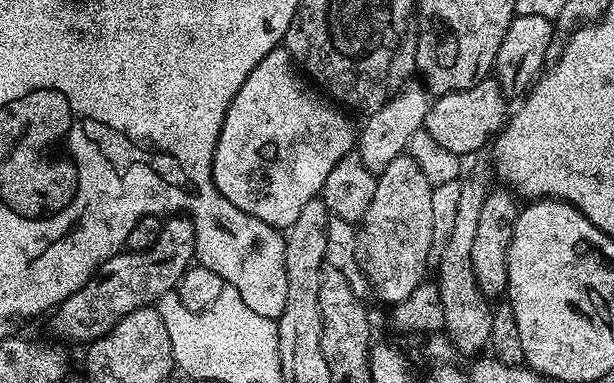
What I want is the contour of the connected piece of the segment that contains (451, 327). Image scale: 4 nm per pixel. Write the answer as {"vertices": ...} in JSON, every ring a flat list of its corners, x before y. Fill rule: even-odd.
{"vertices":[[477,164,467,174,460,177,459,214,455,214,455,230,451,230,451,238,440,249,441,261,437,264,435,283,441,289,443,298,444,331,451,341,452,347,461,352,477,352,489,343,491,334,490,301,479,290,475,282,475,270,471,264,471,245,475,243,475,230,479,227,479,210,483,210,485,195,491,190,489,184,491,172,483,165]]}

